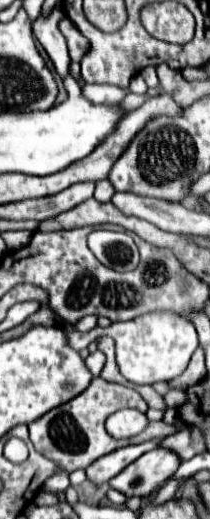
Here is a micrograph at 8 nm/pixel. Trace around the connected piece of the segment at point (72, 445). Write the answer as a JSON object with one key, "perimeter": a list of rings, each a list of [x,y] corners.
{"perimeter":[[[98,377],[98,379],[92,379],[88,389],[84,389],[78,397],[74,397],[72,401],[48,411],[36,423],[30,423],[28,429],[30,429],[30,439],[32,439],[34,447],[60,467],[58,473],[50,475],[44,481],[42,489],[50,491],[50,493],[66,491],[68,475],[72,471],[76,471],[76,469],[86,469],[98,457],[108,455],[108,453],[112,453],[112,451],[116,451],[120,447],[126,447],[126,445],[148,441],[152,437],[164,439],[168,435],[178,433],[178,429],[174,425],[168,425],[168,431],[160,431],[160,433],[158,431],[144,431],[144,437],[132,437],[132,439],[124,439],[124,441],[118,441],[118,439],[110,437],[106,433],[106,429],[104,429],[104,421],[114,411],[120,411],[120,409],[126,409],[126,407],[132,407],[132,409],[144,407],[144,399],[130,387],[124,387],[124,385],[118,385],[118,383],[108,383],[108,381]]]}

